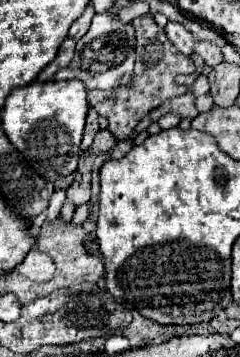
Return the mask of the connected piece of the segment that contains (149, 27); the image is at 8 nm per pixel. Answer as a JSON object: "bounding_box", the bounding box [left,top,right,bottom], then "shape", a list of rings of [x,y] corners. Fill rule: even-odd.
{"bounding_box":[87,16,195,140],"shape":[[[139,16],[133,18],[133,28],[137,36],[137,64],[135,64],[135,76],[133,86],[129,88],[113,88],[113,90],[91,90],[87,94],[89,104],[99,112],[99,116],[105,116],[109,120],[109,132],[117,140],[127,140],[131,132],[135,130],[137,122],[147,116],[151,110],[159,108],[165,100],[181,96],[187,92],[185,84],[177,82],[177,76],[189,76],[195,72],[195,64],[189,56],[183,56],[173,48],[169,38],[165,36],[163,28],[155,24],[153,16]]]}

